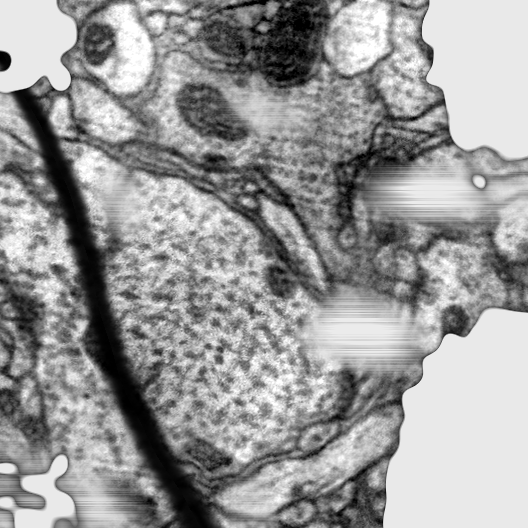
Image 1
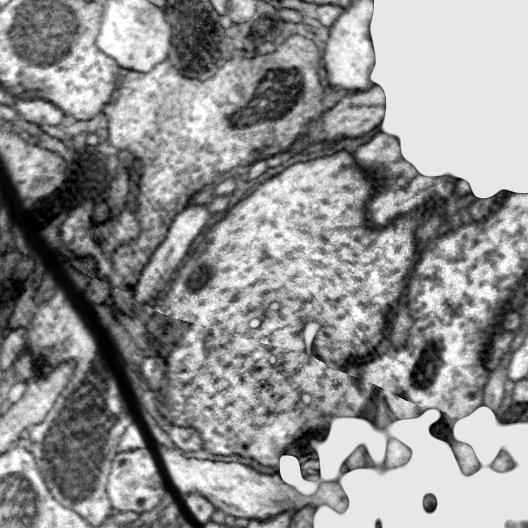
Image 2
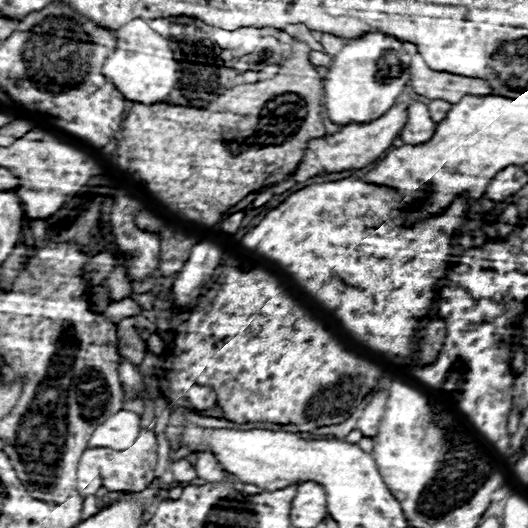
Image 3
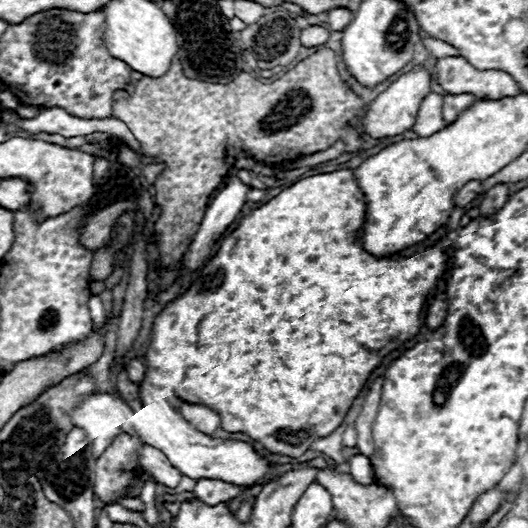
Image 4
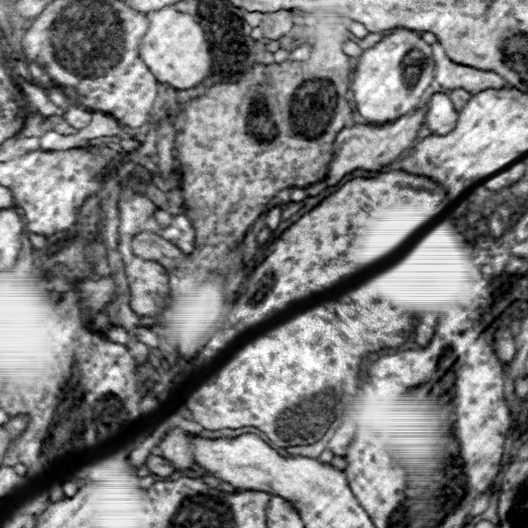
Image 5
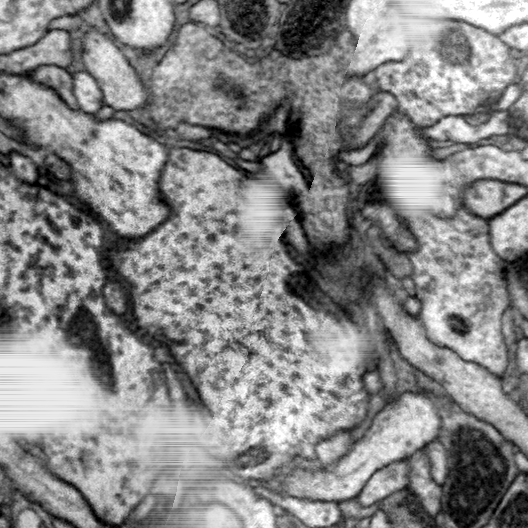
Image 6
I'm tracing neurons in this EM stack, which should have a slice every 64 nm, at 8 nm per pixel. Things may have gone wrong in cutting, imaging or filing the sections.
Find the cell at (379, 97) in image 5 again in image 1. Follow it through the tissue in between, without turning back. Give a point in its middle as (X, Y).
(112, 44)

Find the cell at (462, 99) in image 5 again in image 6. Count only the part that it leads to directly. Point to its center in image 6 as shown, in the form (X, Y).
(58, 79)

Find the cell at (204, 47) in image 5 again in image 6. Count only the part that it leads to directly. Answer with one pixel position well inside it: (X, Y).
(371, 34)

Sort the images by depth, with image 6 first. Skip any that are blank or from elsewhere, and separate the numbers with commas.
6, 4, 1, 2, 3, 5

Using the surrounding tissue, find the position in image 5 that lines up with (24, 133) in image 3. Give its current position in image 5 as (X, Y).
(26, 150)

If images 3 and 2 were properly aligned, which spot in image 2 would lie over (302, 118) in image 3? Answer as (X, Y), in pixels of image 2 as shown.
(297, 90)

